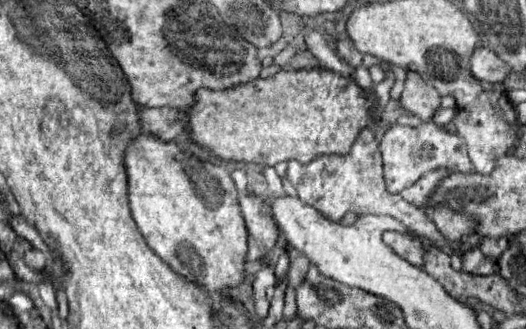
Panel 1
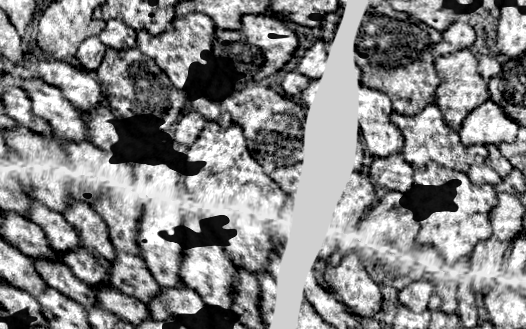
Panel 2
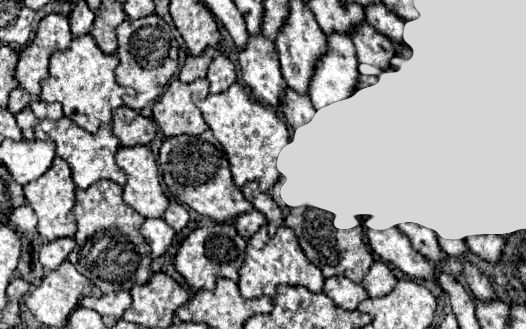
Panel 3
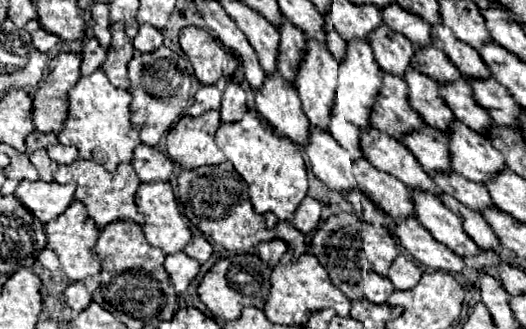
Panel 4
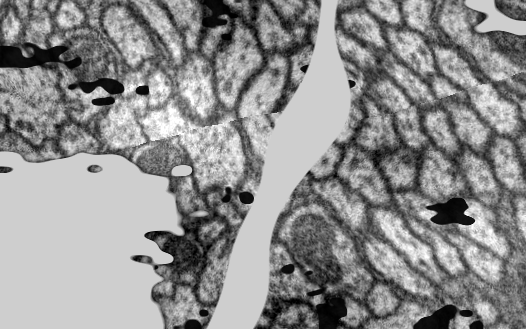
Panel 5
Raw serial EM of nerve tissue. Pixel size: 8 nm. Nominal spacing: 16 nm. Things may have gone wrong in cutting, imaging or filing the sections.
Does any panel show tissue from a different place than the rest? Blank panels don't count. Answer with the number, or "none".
1

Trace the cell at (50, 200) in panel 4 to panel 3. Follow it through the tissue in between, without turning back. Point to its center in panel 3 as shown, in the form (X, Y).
(27, 160)

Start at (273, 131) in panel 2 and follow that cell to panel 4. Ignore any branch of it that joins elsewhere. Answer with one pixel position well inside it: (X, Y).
(216, 199)

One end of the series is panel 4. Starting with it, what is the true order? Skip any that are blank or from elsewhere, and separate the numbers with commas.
4, 2, 5, 3

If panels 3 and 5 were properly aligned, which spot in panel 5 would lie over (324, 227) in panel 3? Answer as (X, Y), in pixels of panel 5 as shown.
(316, 242)

